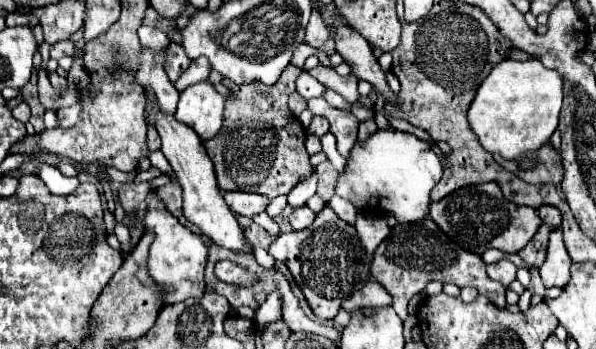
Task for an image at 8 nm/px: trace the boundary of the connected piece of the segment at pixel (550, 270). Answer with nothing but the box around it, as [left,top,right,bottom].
[539,229,571,287]

